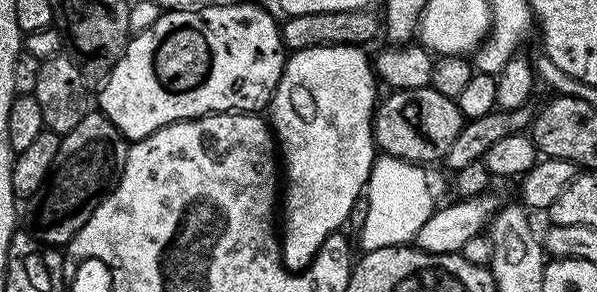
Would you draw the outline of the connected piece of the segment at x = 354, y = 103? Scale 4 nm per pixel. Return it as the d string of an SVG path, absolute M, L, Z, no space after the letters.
M343 43L342 45L322 45L321 47L307 47L306 49L302 49L301 51L293 51L291 54L285 58L284 61L284 72L282 73L282 77L278 81L278 85L276 86L276 91L272 95L272 102L270 104L270 112L272 111L272 119L270 118L271 126L274 128L274 138L278 144L279 154L282 156L282 179L288 182L288 188L283 188L282 191L282 258L284 260L285 267L288 268L289 271L305 271L305 269L314 261L314 257L317 253L322 249L322 245L328 238L332 235L337 234L341 230L340 226L345 226L348 223L348 218L350 217L350 213L354 209L354 201L358 201L358 197L362 194L365 194L366 188L368 186L368 174L372 172L372 163L376 160L378 154L378 148L376 146L376 141L372 133L372 121L374 118L374 112L378 106L378 94L376 95L376 79L378 83L378 75L372 72L372 63L368 60L367 50L364 47L352 47L349 43Z

